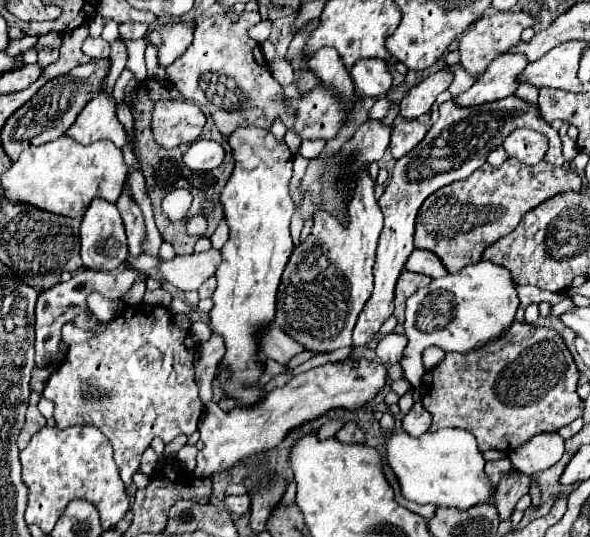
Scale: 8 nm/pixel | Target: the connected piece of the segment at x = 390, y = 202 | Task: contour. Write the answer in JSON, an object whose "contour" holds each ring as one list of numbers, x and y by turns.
{"contour":[[514,95,494,101,494,103,468,107,468,109,460,109,458,105,454,105,454,101,442,103,440,119,430,127,424,141,414,151,410,151,406,157,396,161,392,179,386,185,386,191,378,201,380,211,384,215,384,229,382,229,382,235,378,241,378,257,376,257,376,265,374,265,374,291,372,291,372,297,366,301,366,305,358,317,358,323,354,327,354,347,366,345,374,335,378,335,382,323,392,315,394,287,404,269,406,259,410,257,410,253,414,249,414,243,412,243,414,221,416,221,422,201,428,195,432,195,436,189,470,177,472,171,476,171,486,161,488,153,494,147,502,145,502,141,506,139,506,135,510,131,520,129,520,127,530,127,530,129,544,133,550,139,550,149,546,153,546,161,556,167,564,165,562,141,560,141,558,131,554,131,540,117,540,109,536,105,526,103]]}

